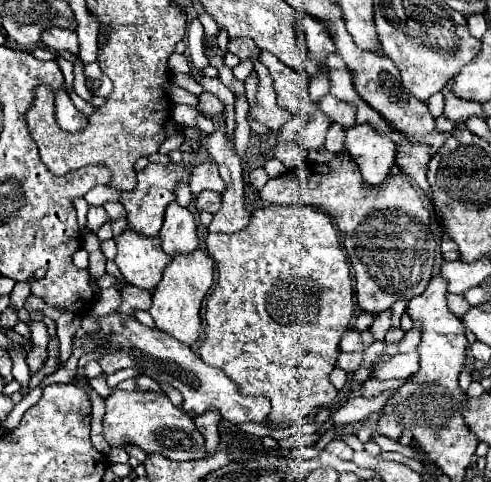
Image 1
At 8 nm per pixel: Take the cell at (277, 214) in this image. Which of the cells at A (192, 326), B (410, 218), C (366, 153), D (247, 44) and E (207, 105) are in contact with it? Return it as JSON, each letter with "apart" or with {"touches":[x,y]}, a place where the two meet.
{"A":{"touches":[210,257]},"B":{"touches":[352,282]},"C":"apart","D":"apart","E":"apart"}

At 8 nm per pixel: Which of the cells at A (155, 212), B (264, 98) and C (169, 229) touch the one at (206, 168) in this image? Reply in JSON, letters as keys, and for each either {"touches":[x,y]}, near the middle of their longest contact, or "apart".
{"A":{"touches":[189,174]},"B":"apart","C":"apart"}

